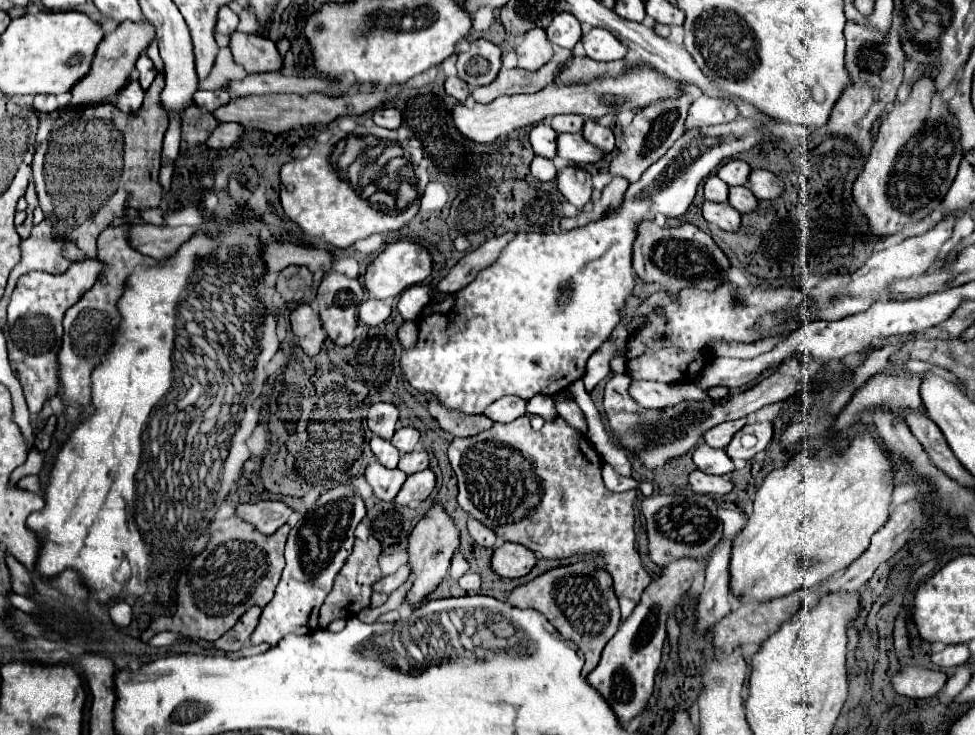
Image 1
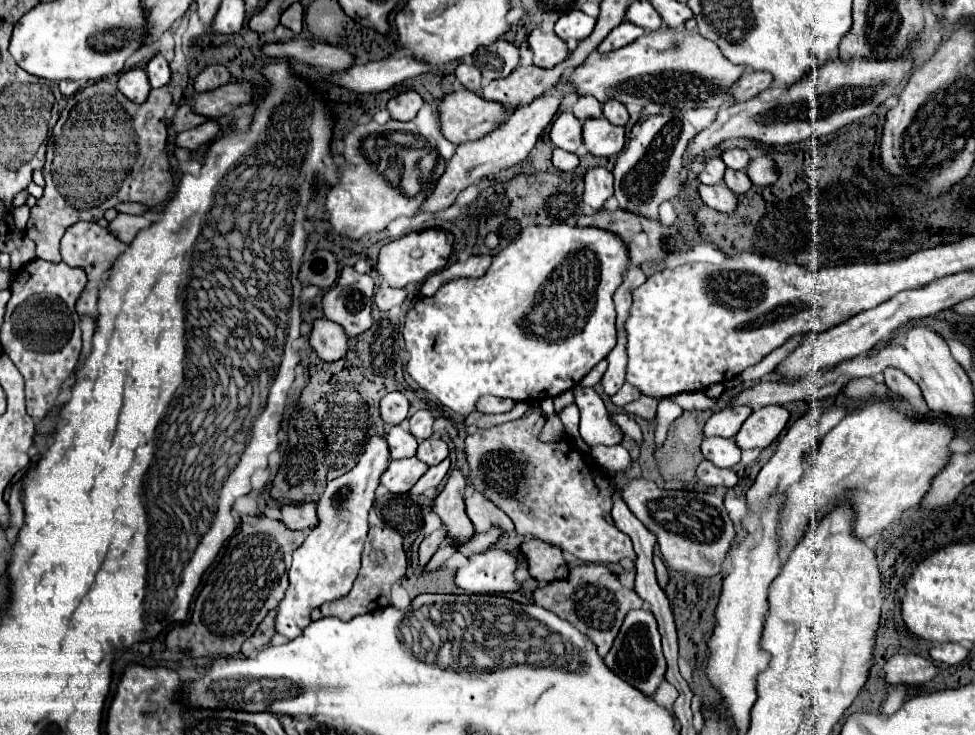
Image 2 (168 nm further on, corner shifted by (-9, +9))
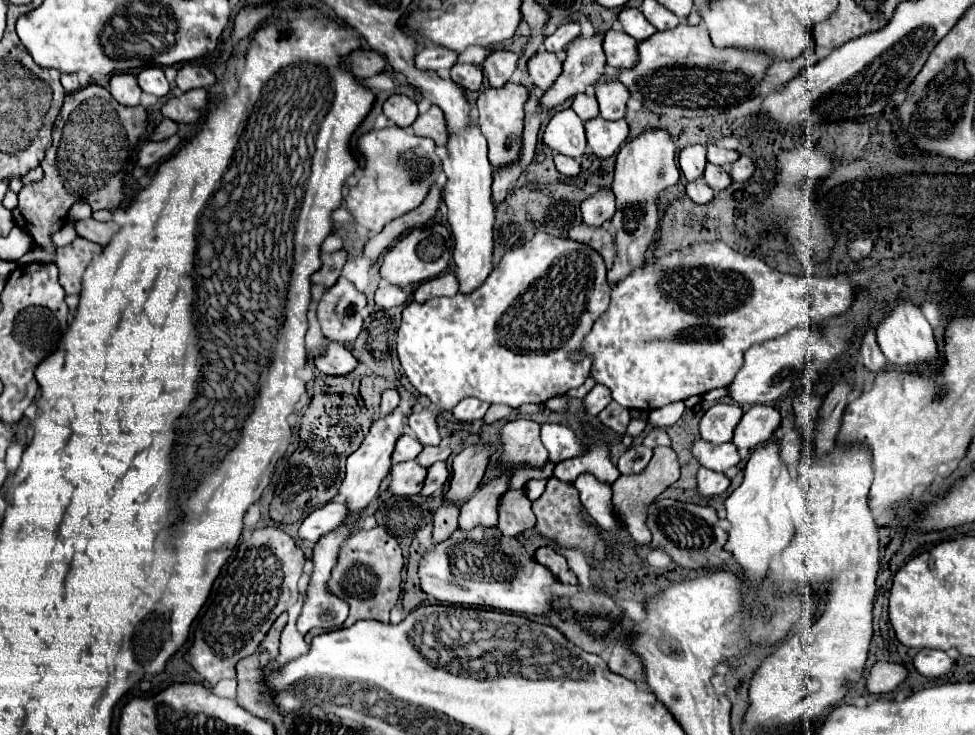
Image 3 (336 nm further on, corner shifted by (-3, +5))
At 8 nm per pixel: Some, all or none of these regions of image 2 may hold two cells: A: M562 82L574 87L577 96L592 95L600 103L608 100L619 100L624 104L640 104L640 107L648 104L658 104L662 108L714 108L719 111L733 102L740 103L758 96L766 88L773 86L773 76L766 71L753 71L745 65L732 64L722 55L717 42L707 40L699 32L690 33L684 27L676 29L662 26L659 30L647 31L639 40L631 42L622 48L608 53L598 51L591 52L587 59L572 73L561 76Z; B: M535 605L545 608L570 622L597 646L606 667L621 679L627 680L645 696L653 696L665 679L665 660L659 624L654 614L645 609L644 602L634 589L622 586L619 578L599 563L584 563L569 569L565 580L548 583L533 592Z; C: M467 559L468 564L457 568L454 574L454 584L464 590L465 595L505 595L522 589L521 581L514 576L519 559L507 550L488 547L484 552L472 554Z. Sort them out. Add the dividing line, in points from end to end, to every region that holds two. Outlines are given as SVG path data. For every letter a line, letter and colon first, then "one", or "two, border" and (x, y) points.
A: two, border (747, 69), (732, 85), (731, 95), (734, 101)
B: two, border (643, 607), (632, 609), (625, 616), (612, 645), (603, 657)
C: one

